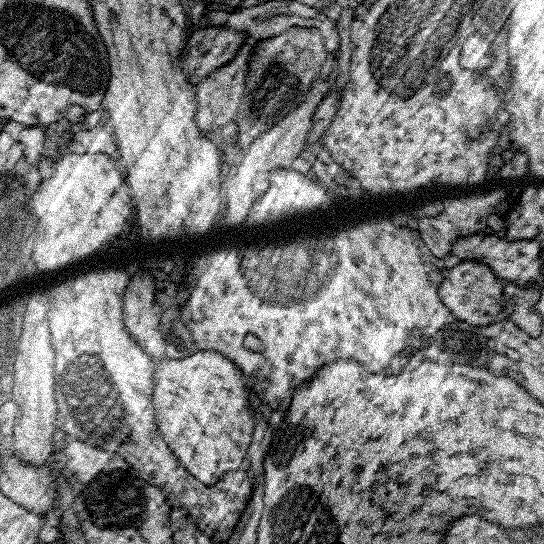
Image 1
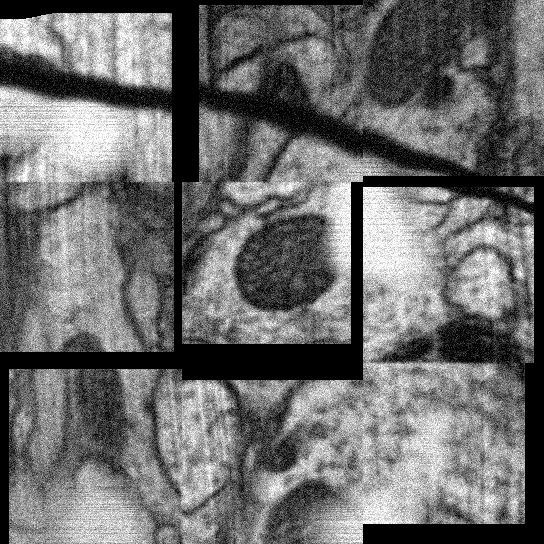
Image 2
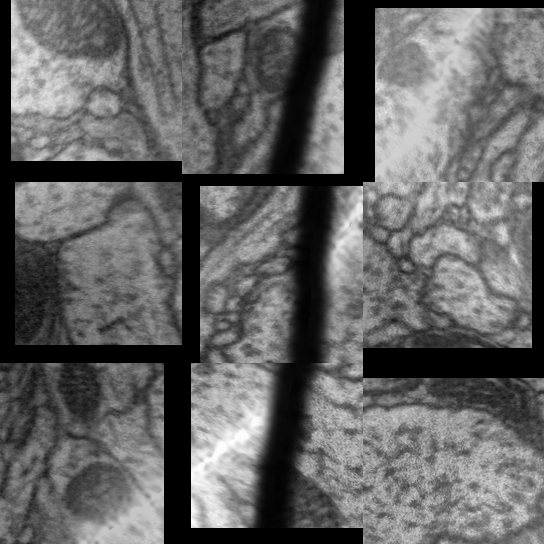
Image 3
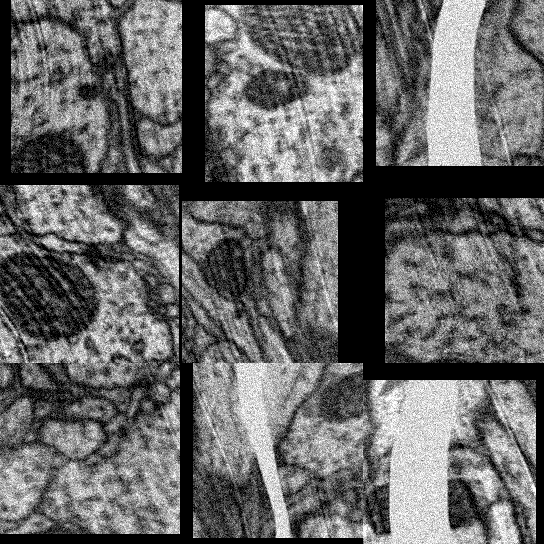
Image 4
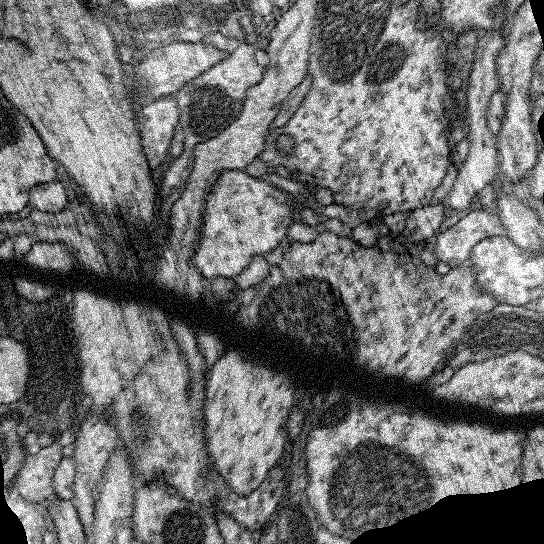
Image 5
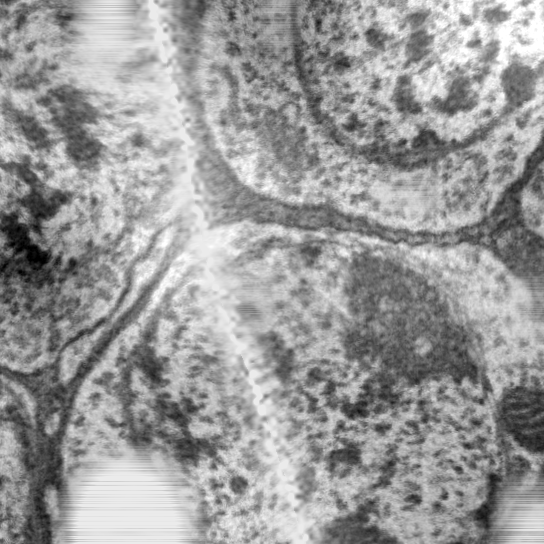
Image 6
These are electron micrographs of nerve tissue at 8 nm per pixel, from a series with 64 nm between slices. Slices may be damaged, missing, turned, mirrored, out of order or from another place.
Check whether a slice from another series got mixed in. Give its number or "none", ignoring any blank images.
6

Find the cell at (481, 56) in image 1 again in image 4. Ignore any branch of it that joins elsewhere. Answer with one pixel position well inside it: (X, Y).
(212, 26)

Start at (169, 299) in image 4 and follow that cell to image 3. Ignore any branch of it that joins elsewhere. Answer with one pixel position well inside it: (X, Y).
(217, 295)

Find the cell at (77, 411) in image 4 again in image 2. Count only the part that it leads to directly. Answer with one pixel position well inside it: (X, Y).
(419, 217)

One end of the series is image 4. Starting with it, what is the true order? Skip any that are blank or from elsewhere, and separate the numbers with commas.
4, 5, 3, 2, 1

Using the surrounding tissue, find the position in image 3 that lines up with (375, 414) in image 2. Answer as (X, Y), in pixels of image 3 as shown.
(373, 474)

